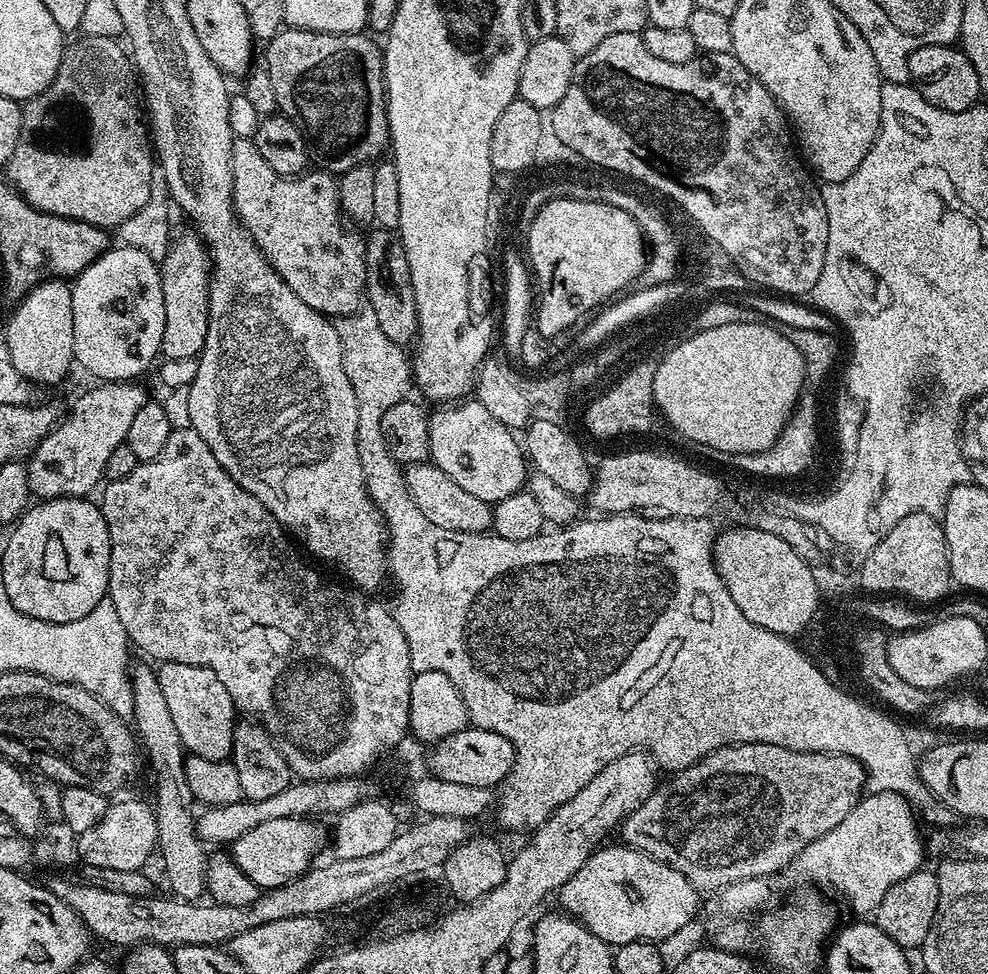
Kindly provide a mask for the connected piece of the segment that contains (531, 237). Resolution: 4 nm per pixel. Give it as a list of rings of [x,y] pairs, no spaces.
[[[550,201],[527,225],[526,232],[526,260],[538,293],[534,328],[541,337],[562,335],[572,320],[582,319],[587,312],[595,313],[598,306],[607,305],[610,298],[619,297],[636,284],[639,276],[645,275],[644,233],[636,225],[635,218],[626,214],[626,210],[618,210],[618,206],[602,201]]]

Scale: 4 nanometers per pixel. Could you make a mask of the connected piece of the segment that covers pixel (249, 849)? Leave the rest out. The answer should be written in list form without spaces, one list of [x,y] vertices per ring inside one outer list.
[[[291,816],[290,818],[274,818],[274,822],[262,822],[250,830],[250,834],[242,834],[230,846],[230,855],[248,878],[262,890],[277,888],[286,882],[303,876],[313,867],[316,855],[324,844],[324,832],[317,821],[312,818]]]

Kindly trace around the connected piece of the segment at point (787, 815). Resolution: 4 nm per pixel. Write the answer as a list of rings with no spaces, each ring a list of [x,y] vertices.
[[[731,744],[728,748],[719,748],[718,751],[711,752],[708,756],[697,760],[690,767],[675,773],[671,779],[669,784],[661,783],[656,791],[650,794],[650,798],[646,798],[646,802],[642,802],[642,806],[638,806],[638,810],[634,810],[627,816],[618,829],[618,836],[624,839],[621,841],[627,847],[644,852],[650,858],[678,870],[678,874],[685,876],[694,887],[704,894],[712,891],[715,893],[734,882],[742,882],[759,876],[771,877],[772,872],[778,871],[779,868],[780,871],[787,869],[788,865],[792,863],[792,859],[802,850],[806,850],[806,846],[810,842],[822,838],[822,834],[830,834],[830,830],[834,830],[834,826],[838,826],[854,810],[866,792],[864,766],[854,758],[839,756],[833,752],[799,752],[773,744]]]

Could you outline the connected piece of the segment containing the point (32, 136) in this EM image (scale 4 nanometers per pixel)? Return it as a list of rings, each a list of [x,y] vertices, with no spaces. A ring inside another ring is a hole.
[[[81,35],[79,39],[65,47],[58,74],[47,90],[23,105],[23,139],[7,162],[6,180],[40,212],[112,230],[151,205],[154,145],[142,107],[142,85],[125,45],[110,37]]]

